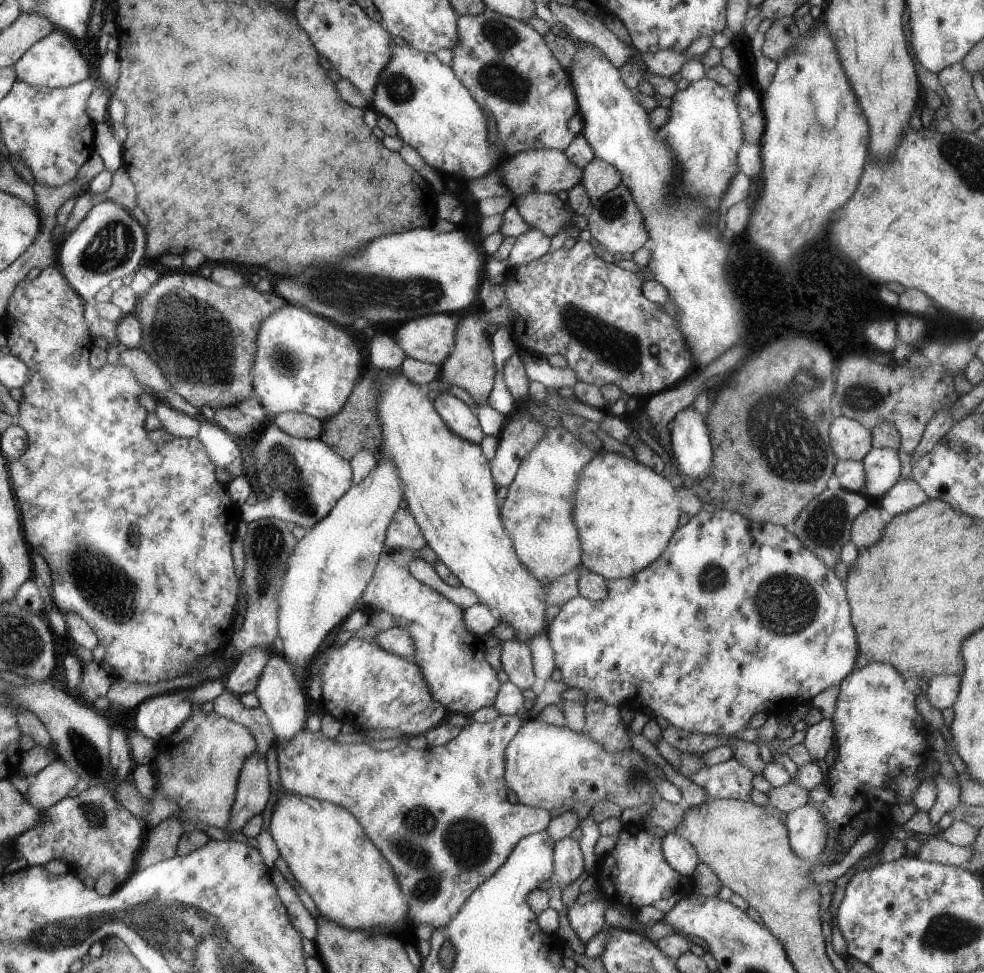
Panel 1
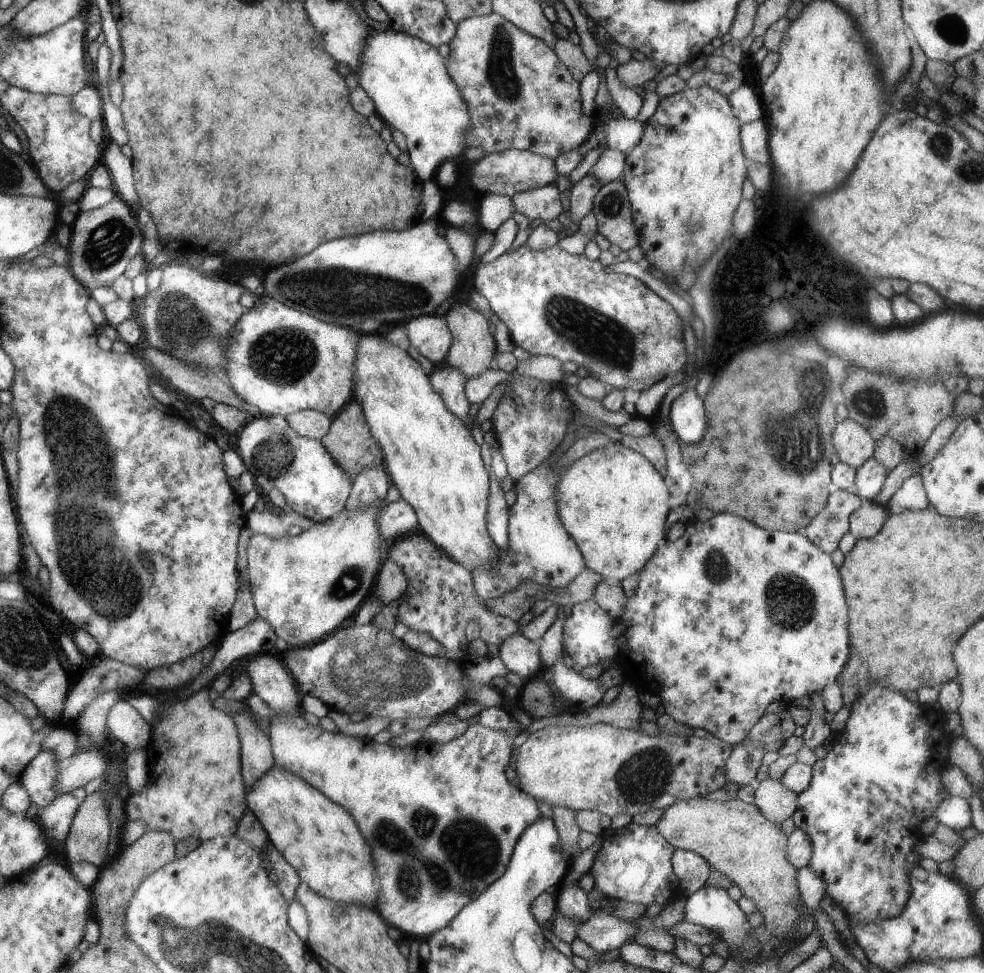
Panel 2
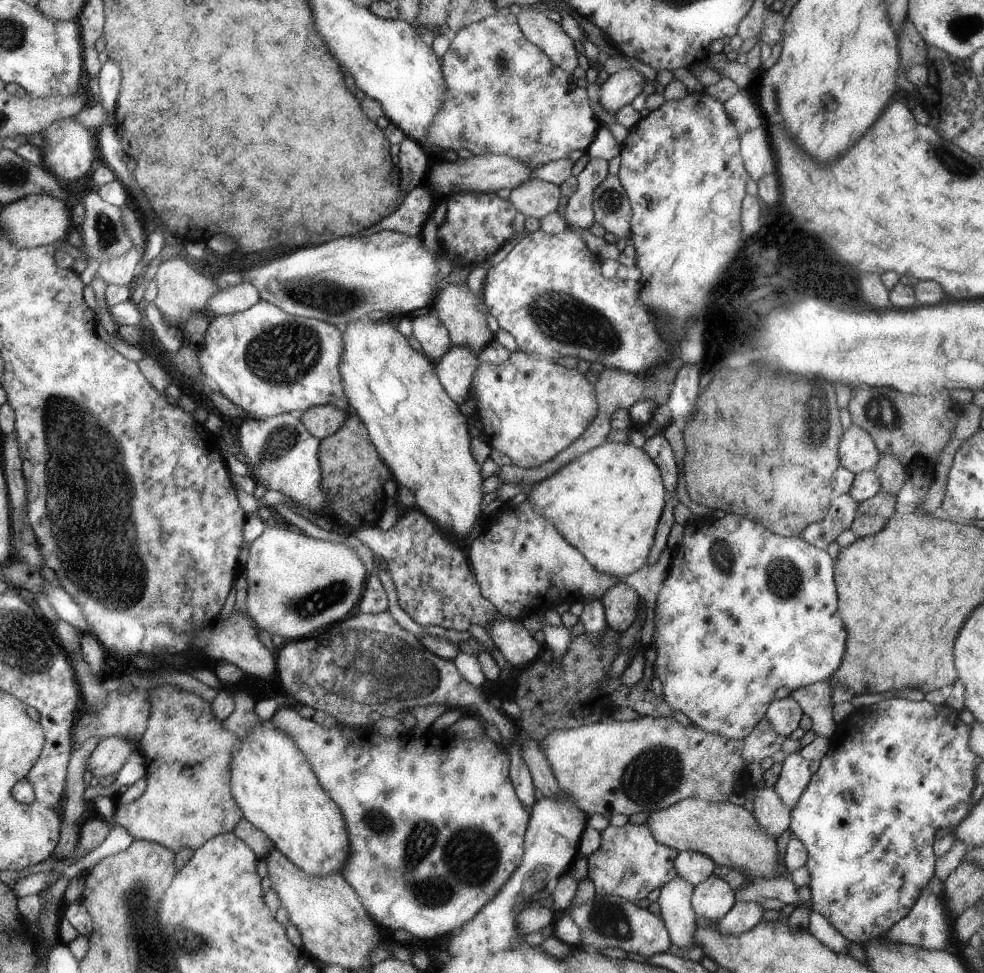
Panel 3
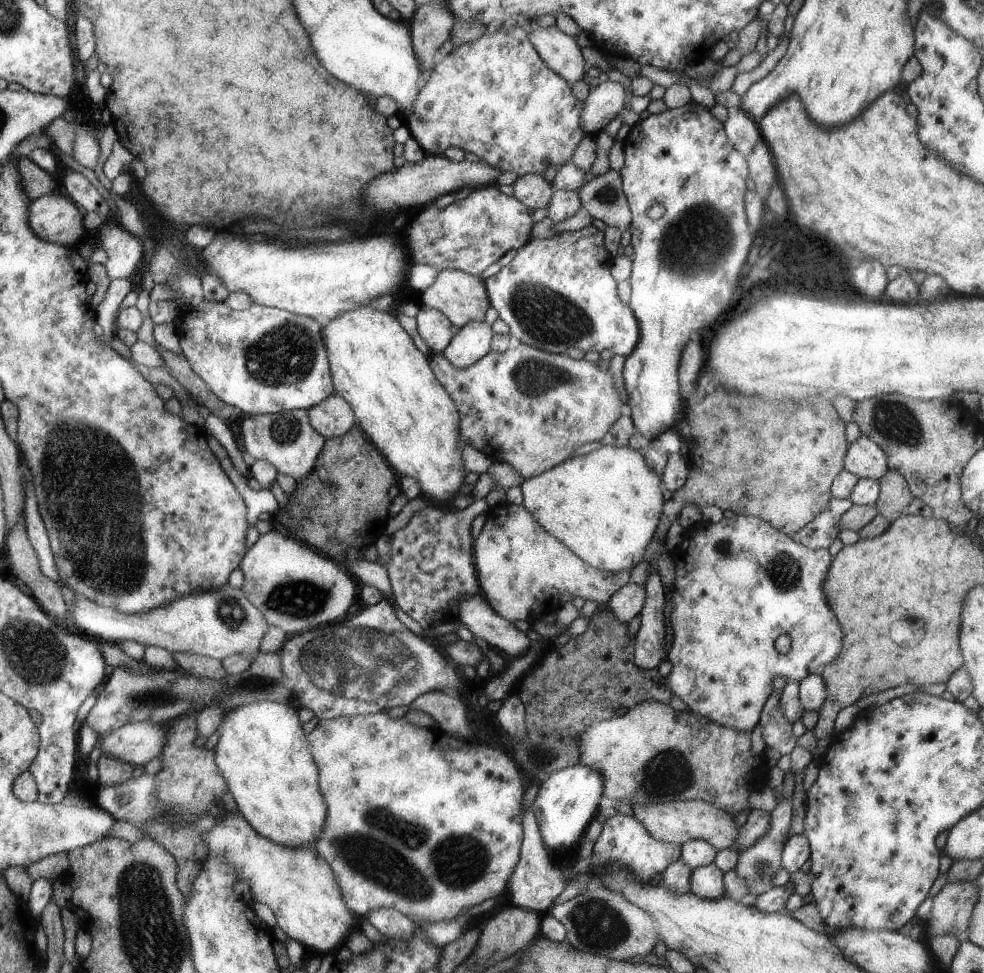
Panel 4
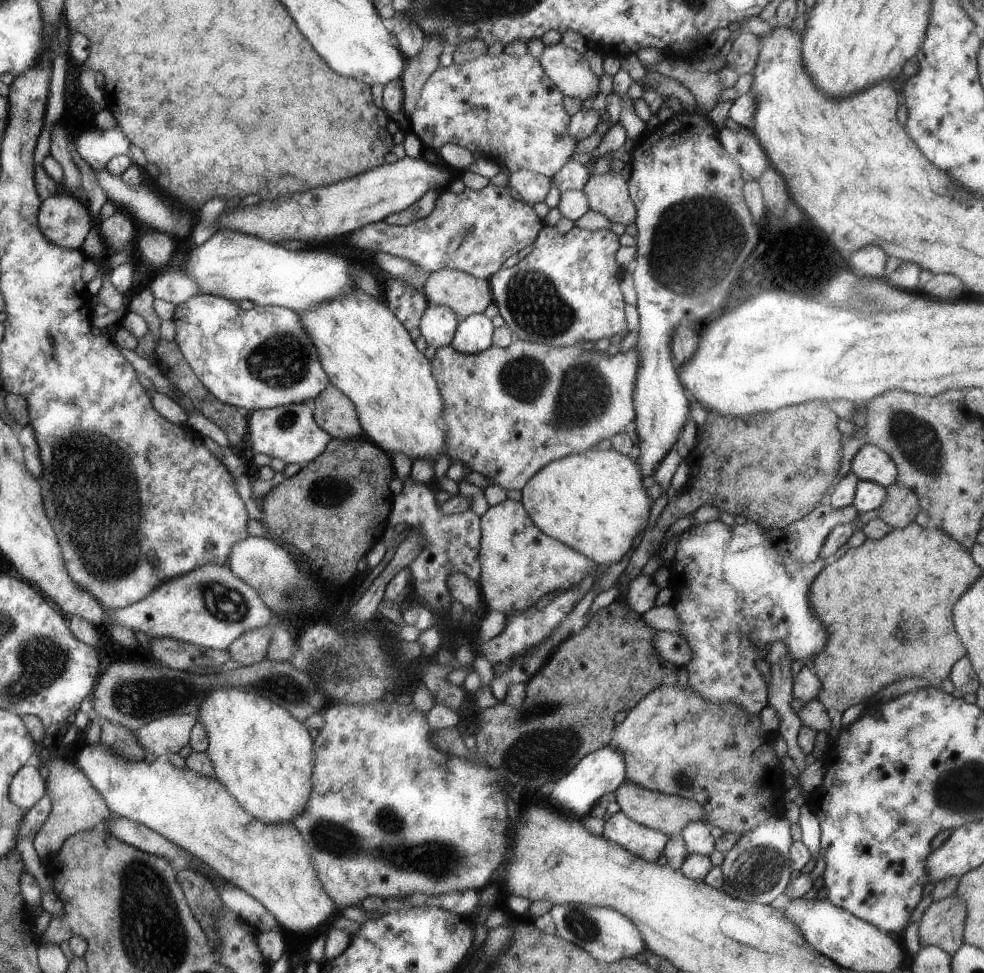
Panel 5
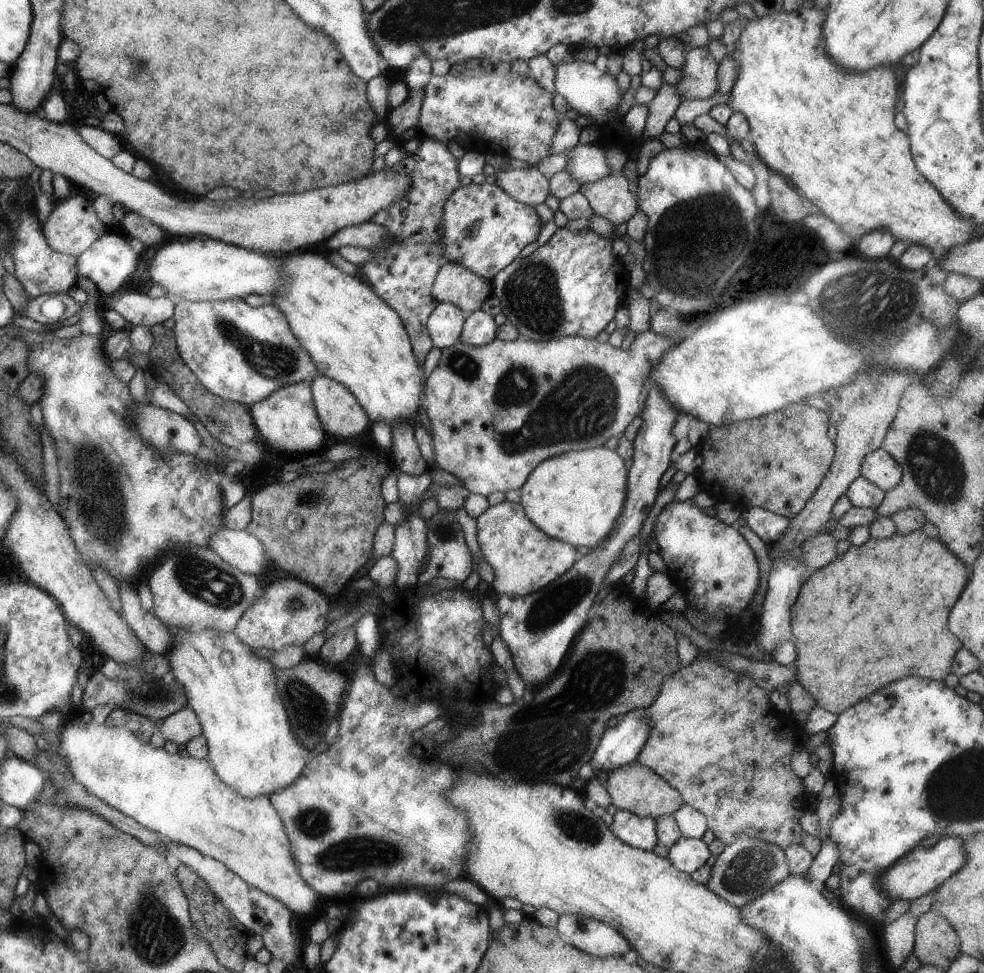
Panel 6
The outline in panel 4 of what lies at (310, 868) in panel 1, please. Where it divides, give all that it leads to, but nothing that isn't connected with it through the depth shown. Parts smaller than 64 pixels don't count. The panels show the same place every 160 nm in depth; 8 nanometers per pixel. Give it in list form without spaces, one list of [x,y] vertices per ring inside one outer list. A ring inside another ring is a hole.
[[[256,701],[250,704],[245,704],[236,708],[228,709],[223,714],[223,719],[217,728],[219,732],[219,741],[214,747],[215,763],[219,767],[224,780],[227,781],[227,790],[232,794],[238,806],[238,812],[252,824],[260,833],[267,836],[269,839],[280,843],[281,845],[288,845],[289,847],[302,848],[310,845],[315,848],[316,839],[319,839],[323,826],[326,820],[326,804],[324,804],[323,794],[319,791],[319,768],[314,762],[311,744],[308,736],[304,733],[300,720],[298,719],[299,709],[294,705],[283,705],[282,703],[272,701]]]

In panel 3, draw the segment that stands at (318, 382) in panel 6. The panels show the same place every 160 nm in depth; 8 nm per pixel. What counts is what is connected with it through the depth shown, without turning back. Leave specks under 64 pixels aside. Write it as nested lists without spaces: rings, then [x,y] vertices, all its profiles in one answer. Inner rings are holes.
[[[322,405],[309,408],[301,413],[301,420],[312,435],[319,438],[320,442],[327,436],[334,435],[348,420],[348,413],[336,405]]]

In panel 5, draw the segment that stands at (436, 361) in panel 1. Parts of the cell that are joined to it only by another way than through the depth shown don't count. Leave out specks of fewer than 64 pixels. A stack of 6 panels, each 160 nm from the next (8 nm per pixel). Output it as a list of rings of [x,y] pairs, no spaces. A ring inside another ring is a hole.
[[[430,304],[420,319],[419,327],[424,340],[438,348],[451,344],[458,323],[453,310]]]

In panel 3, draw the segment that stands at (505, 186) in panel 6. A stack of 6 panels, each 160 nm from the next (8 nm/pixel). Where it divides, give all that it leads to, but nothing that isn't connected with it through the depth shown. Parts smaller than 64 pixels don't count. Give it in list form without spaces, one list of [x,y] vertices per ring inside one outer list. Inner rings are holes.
[[[534,178],[511,188],[509,199],[518,212],[539,219],[563,204],[559,186]]]

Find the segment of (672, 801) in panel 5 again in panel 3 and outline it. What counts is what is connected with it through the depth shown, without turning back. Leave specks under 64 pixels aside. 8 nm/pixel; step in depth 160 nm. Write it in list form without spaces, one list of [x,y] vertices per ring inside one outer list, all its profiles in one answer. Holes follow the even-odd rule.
[[[684,799],[669,807],[649,813],[648,828],[661,845],[677,851],[694,851],[709,856],[717,866],[742,869],[749,880],[771,879],[777,873],[776,838],[765,833],[756,817],[733,803],[704,799]]]

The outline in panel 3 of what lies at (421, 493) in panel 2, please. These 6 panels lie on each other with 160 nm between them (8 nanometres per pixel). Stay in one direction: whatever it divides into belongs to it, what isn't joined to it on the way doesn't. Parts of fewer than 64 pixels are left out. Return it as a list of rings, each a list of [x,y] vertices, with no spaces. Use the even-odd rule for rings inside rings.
[[[353,320],[343,330],[343,354],[339,371],[346,390],[349,411],[366,425],[380,456],[391,468],[396,483],[406,485],[415,494],[415,508],[431,518],[437,528],[458,536],[456,542],[466,542],[474,522],[483,508],[482,474],[470,452],[468,424],[458,403],[439,380],[433,362],[424,352],[410,346],[409,340],[390,320]]]

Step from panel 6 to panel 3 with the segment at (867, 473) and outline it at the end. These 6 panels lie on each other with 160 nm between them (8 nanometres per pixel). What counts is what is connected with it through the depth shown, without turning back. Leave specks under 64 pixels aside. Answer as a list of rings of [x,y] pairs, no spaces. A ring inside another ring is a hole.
[[[854,424],[843,432],[838,452],[841,466],[854,474],[874,471],[881,457],[870,434]]]

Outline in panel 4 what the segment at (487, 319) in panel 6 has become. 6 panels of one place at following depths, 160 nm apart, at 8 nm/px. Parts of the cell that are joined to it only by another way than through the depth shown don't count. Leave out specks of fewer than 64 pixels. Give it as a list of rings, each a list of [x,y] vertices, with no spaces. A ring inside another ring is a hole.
[[[472,321],[459,327],[443,352],[456,368],[468,368],[491,351],[494,333],[486,321]]]

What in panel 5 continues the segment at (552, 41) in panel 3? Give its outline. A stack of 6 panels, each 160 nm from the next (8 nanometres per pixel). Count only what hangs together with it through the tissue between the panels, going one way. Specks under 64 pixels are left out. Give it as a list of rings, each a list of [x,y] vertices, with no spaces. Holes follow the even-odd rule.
[[[562,42],[545,46],[539,58],[546,76],[560,89],[564,96],[578,98],[584,102],[601,92],[599,76],[592,73],[588,61]]]

